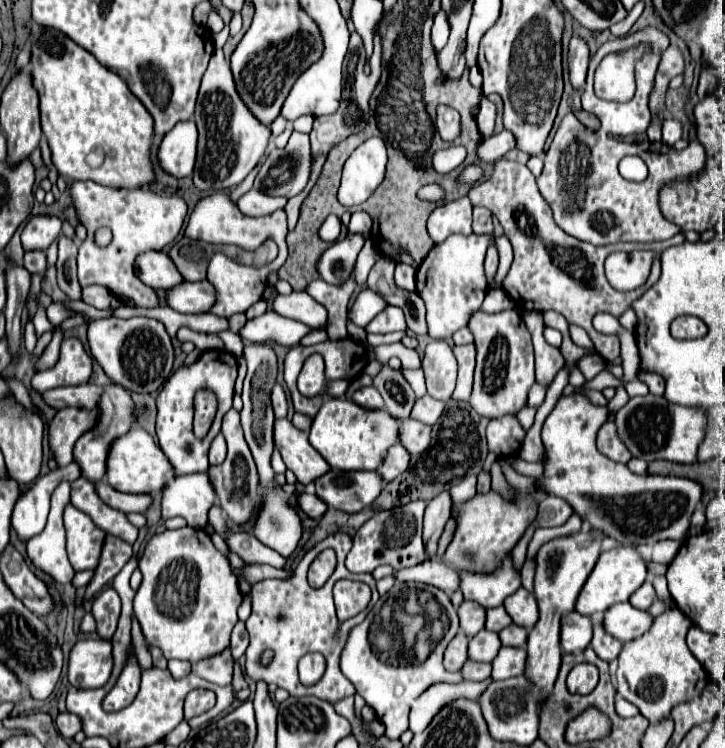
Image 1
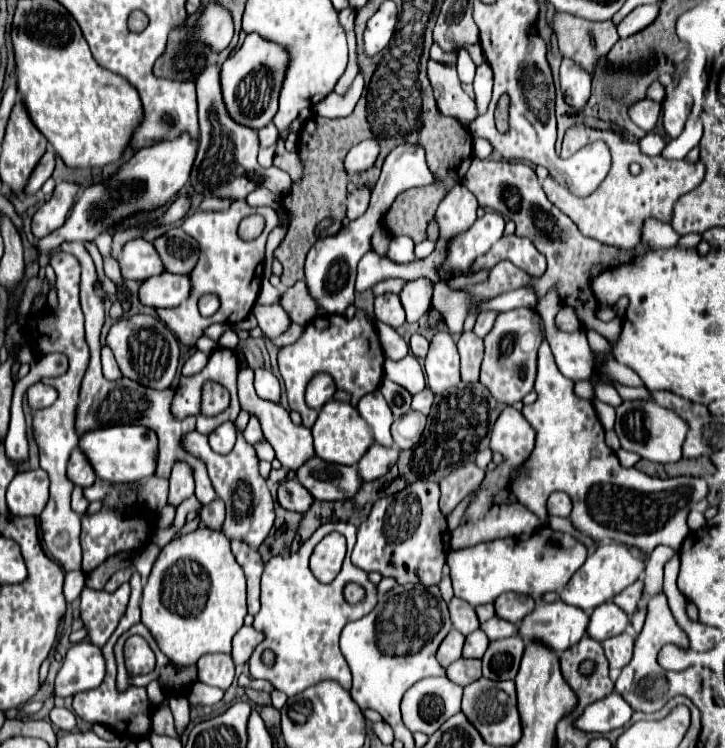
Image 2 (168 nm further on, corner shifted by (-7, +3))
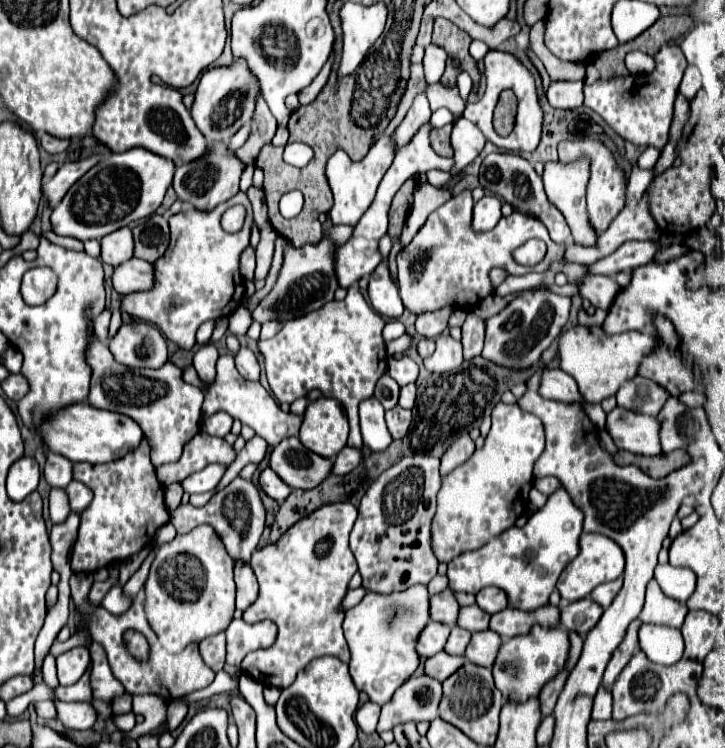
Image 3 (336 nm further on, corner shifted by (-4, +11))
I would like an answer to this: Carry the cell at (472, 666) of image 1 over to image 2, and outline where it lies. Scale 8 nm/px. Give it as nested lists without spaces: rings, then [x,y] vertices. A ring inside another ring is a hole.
[[[460,658],[446,668],[446,678],[452,680],[454,684],[460,684],[460,686],[466,686],[466,684],[478,680],[480,676],[482,676],[482,662],[480,660]]]

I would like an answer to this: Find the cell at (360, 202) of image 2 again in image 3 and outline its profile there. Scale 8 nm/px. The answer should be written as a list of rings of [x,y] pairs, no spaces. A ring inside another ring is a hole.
[[[381,136],[377,142],[379,144],[375,144],[369,150],[369,154],[359,162],[353,162],[343,150],[337,150],[329,158],[329,162],[327,162],[327,180],[329,180],[329,186],[331,186],[333,198],[335,198],[335,204],[329,212],[329,218],[331,218],[333,224],[351,224],[351,226],[355,226],[361,220],[361,216],[365,214],[365,210],[371,206],[371,202],[375,198],[375,192],[377,192],[377,186],[379,186],[383,174],[387,172],[387,168],[393,162],[393,156],[395,156],[391,136]]]

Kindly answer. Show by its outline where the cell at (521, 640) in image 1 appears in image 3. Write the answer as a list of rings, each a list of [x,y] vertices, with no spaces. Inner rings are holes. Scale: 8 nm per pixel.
[[[465,606],[459,612],[459,626],[467,628],[469,632],[481,632],[487,630],[491,616],[487,612],[483,612],[479,606]]]

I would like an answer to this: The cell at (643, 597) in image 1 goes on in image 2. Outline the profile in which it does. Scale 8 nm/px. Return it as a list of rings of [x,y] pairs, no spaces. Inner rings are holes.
[[[636,580],[636,582],[630,584],[628,588],[624,588],[620,594],[616,594],[616,596],[612,598],[612,602],[614,602],[616,606],[620,606],[628,616],[632,616],[632,614],[634,614],[634,608],[638,606],[638,600],[640,600],[640,596],[642,596],[642,588],[644,588],[644,582],[642,582],[642,580]]]

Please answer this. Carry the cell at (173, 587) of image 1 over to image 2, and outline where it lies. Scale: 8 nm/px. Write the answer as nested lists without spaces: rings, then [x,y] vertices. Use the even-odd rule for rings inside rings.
[[[198,528],[166,544],[150,572],[142,594],[142,624],[152,632],[160,650],[176,664],[196,664],[200,656],[232,650],[232,636],[242,628],[246,616],[246,580],[230,552],[230,540],[218,530]]]

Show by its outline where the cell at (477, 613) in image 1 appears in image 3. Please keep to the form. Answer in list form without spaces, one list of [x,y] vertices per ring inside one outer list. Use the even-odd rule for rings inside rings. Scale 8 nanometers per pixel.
[[[443,590],[435,596],[431,596],[431,620],[443,622],[447,626],[455,626],[455,620],[459,616],[459,602],[455,600],[453,590]]]

